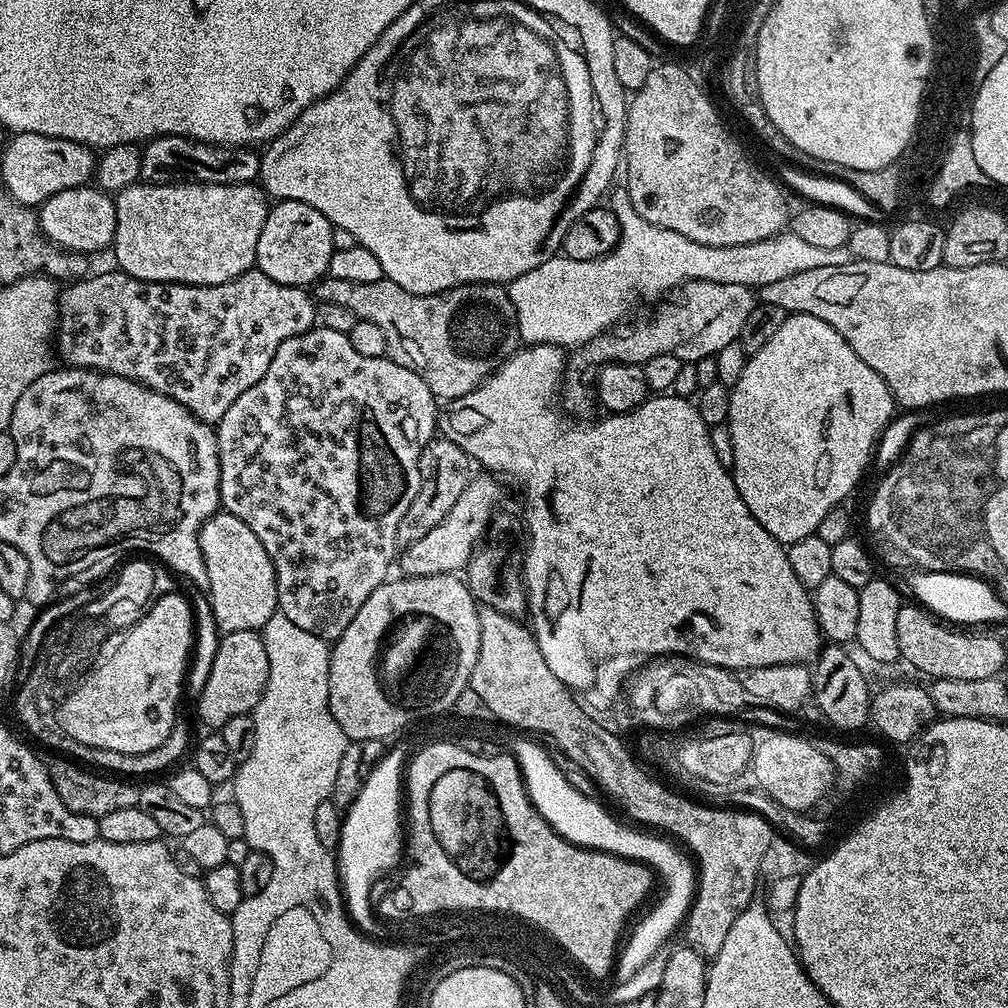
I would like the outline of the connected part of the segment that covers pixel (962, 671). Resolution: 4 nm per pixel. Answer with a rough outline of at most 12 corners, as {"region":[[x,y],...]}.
{"region":[[901,603],[903,663],[932,680],[990,680],[1004,644]]}

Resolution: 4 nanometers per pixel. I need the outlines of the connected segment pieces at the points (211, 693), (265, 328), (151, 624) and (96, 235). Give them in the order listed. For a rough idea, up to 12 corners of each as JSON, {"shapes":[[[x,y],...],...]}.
{"shapes":[[[260,632],[223,633],[201,722],[219,730],[249,715],[270,662]],[[119,270],[59,293],[65,365],[215,425],[316,324],[304,288]],[[157,595],[61,702],[87,748],[142,754],[178,722],[193,608]],[[95,186],[54,194],[40,234],[93,254],[116,237],[116,201]]]}

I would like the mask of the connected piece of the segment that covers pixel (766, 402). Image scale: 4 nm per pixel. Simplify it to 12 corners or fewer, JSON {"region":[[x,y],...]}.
{"region":[[785,315],[730,388],[730,471],[785,546],[863,478],[894,397]]}

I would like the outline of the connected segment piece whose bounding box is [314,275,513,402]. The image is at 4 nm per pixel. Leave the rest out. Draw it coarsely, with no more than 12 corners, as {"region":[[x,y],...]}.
{"region":[[387,278],[315,285],[386,334],[444,402],[474,391],[513,315],[499,284],[419,296]]}

